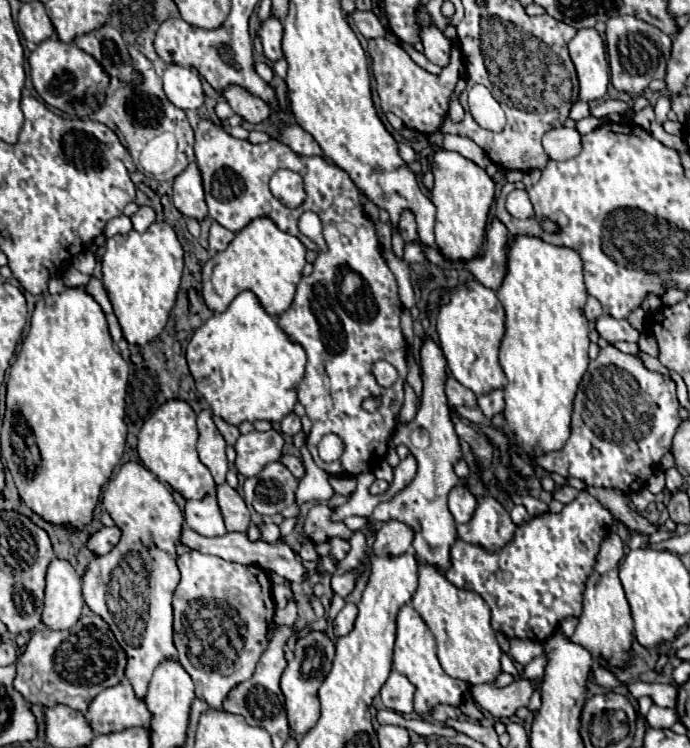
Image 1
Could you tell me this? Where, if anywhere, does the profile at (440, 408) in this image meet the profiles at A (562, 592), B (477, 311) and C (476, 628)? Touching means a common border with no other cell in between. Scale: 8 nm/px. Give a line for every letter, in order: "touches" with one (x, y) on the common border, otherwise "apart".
A: touches (450, 555)
B: touches (445, 358)
C: touches (433, 566)

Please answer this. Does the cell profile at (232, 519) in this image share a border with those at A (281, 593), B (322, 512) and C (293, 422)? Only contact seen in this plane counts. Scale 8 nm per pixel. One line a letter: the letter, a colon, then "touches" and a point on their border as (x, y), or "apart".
A: apart
B: apart
C: apart

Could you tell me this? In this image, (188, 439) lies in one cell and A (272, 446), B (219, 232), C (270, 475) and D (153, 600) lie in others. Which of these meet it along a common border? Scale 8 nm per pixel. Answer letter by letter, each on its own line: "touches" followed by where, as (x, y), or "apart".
A: apart
B: apart
C: apart
D: touches (155, 475)

